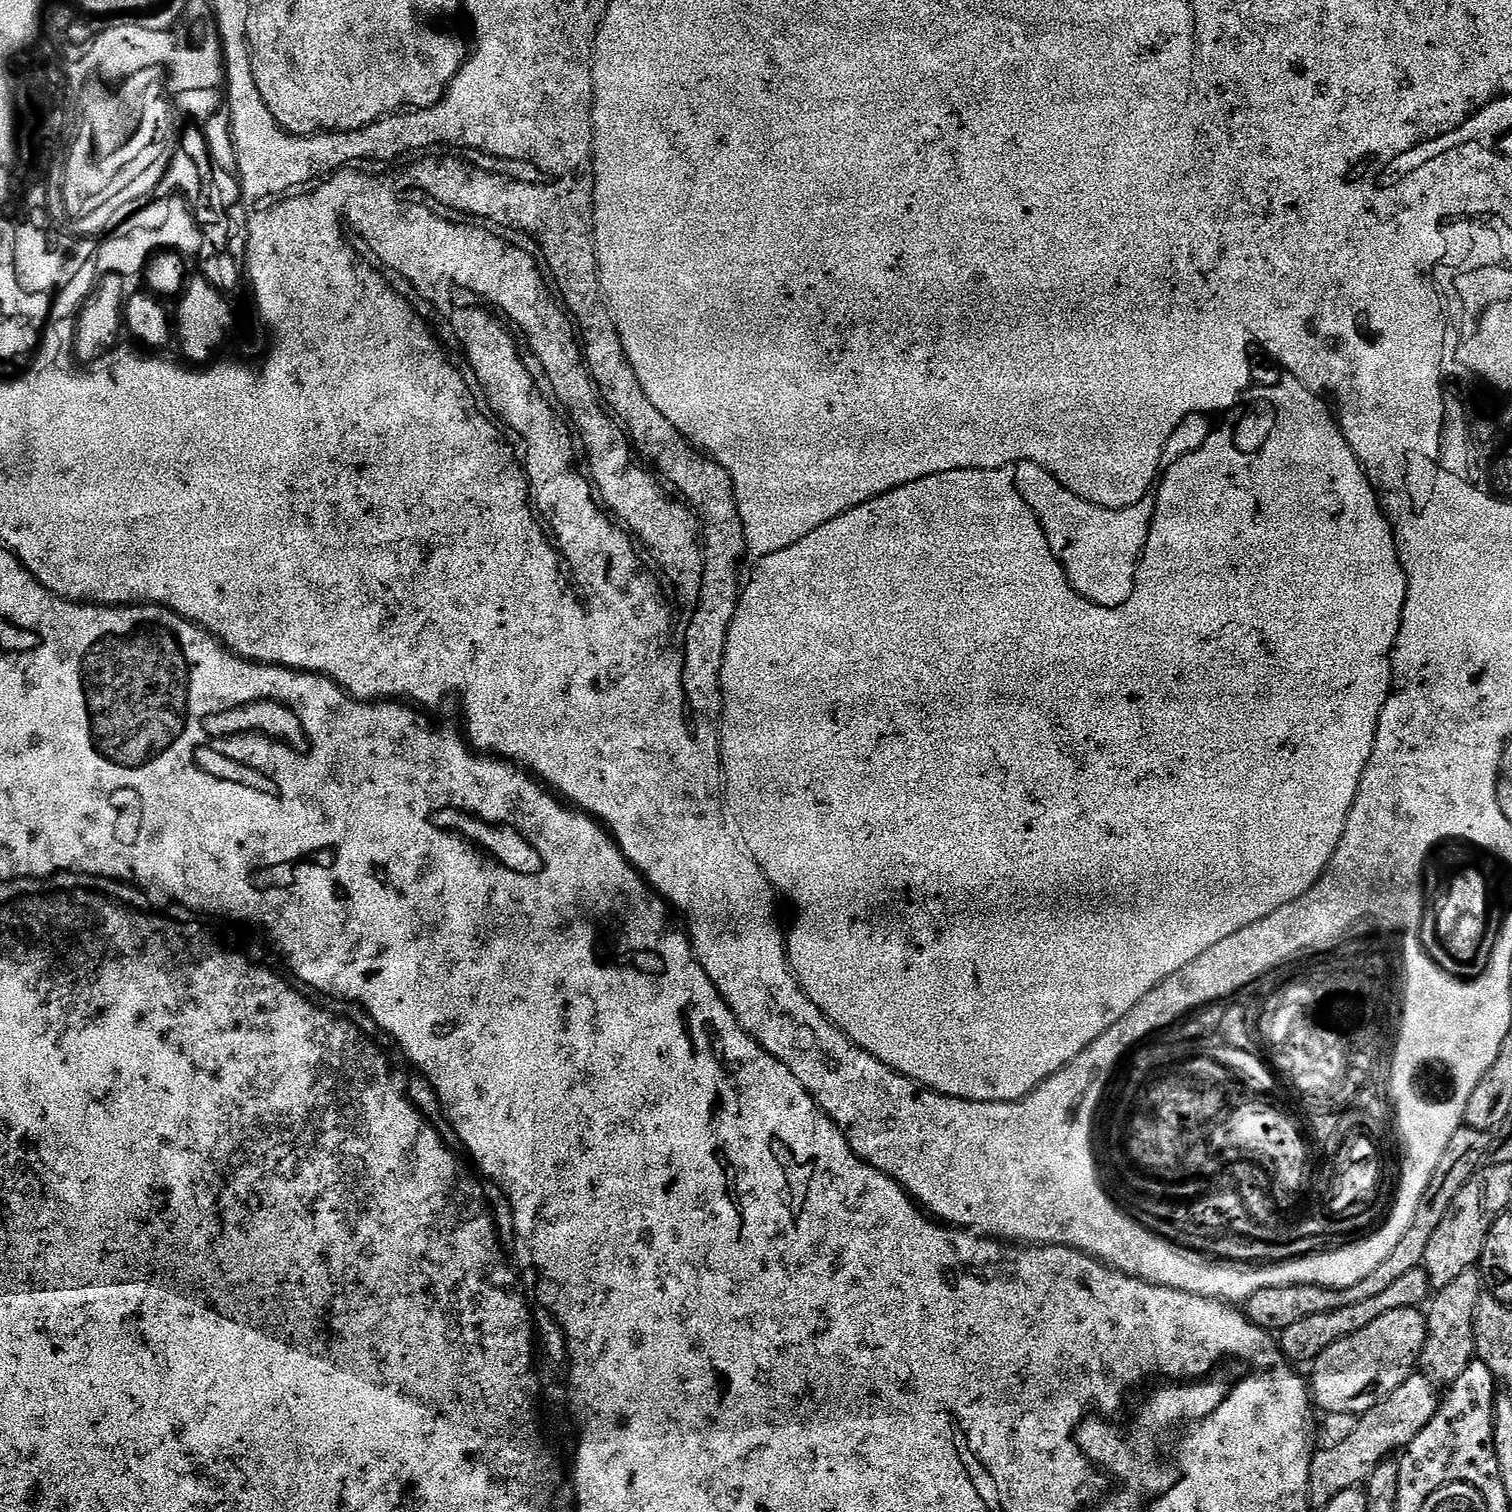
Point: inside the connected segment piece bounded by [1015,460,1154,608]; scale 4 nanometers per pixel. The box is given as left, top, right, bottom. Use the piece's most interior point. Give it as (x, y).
(1101, 549)

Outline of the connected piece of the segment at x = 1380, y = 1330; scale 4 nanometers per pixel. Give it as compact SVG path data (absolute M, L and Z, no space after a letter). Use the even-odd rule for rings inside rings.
M1407 1308L1406 1310L1390 1310L1390 1314L1382 1314L1366 1330L1358 1330L1345 1340L1334 1342L1321 1356L1314 1361L1312 1376L1310 1375L1310 1396L1321 1408L1321 1413L1327 1414L1352 1414L1361 1417L1376 1404L1387 1398L1402 1382L1406 1382L1412 1373L1418 1368L1418 1361L1424 1351L1424 1344L1428 1340L1428 1321L1425 1313L1420 1308Z

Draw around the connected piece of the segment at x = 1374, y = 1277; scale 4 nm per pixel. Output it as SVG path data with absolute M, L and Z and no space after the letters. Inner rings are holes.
M1461 1126L1454 1138L1450 1138L1450 1146L1446 1146L1446 1154L1438 1164L1438 1170L1426 1190L1420 1208L1416 1211L1410 1230L1394 1246L1390 1258L1370 1274L1370 1278L1362 1278L1358 1286L1349 1288L1323 1288L1317 1284L1310 1286L1282 1286L1281 1288L1263 1288L1258 1294L1247 1297L1246 1315L1253 1324L1269 1330L1282 1330L1286 1326L1294 1326L1294 1322L1302 1322L1302 1318L1310 1318L1310 1314L1326 1314L1334 1310L1342 1310L1342 1306L1355 1306L1357 1302L1366 1302L1366 1298L1375 1298L1384 1293L1393 1282L1398 1282L1410 1270L1421 1267L1424 1262L1426 1248L1430 1246L1430 1238L1438 1226L1444 1221L1452 1207L1452 1199L1462 1190L1462 1186L1479 1172L1482 1165L1489 1159L1493 1137L1487 1132L1479 1132L1476 1128Z

